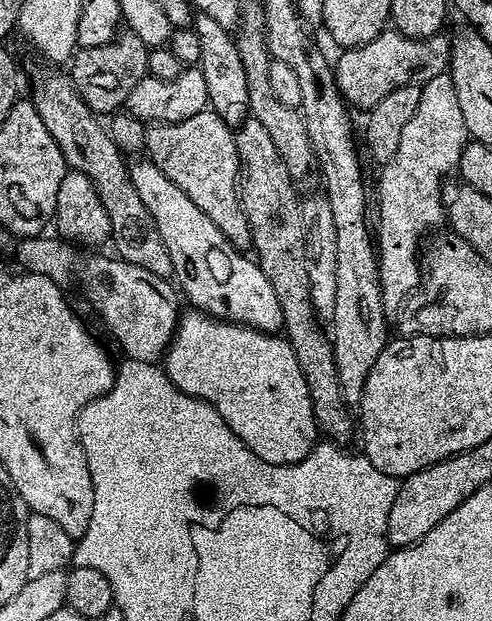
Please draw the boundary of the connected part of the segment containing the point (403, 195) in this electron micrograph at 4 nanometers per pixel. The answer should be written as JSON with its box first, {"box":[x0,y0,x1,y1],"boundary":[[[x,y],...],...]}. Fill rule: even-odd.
{"box":[375,74,471,313],"boundary":[[[446,74],[439,78],[431,78],[431,82],[420,85],[419,106],[415,106],[415,114],[403,126],[403,135],[399,137],[399,147],[395,150],[395,158],[380,165],[381,177],[377,180],[377,224],[375,220],[375,251],[377,257],[377,273],[381,279],[381,301],[386,313],[400,313],[402,304],[418,291],[421,283],[421,261],[419,249],[421,239],[432,228],[444,225],[447,220],[447,204],[443,199],[445,176],[454,175],[460,165],[461,155],[471,137],[463,122],[463,110],[459,106],[459,98],[455,94],[455,82]]]}

